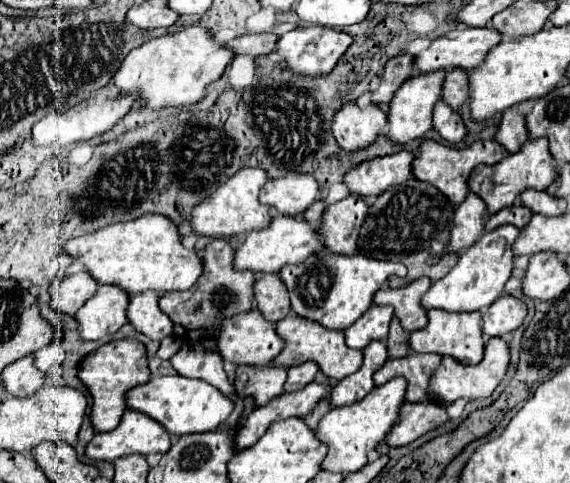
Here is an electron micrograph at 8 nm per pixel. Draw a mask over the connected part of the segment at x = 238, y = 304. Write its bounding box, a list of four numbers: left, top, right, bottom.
[158,239,254,341]

